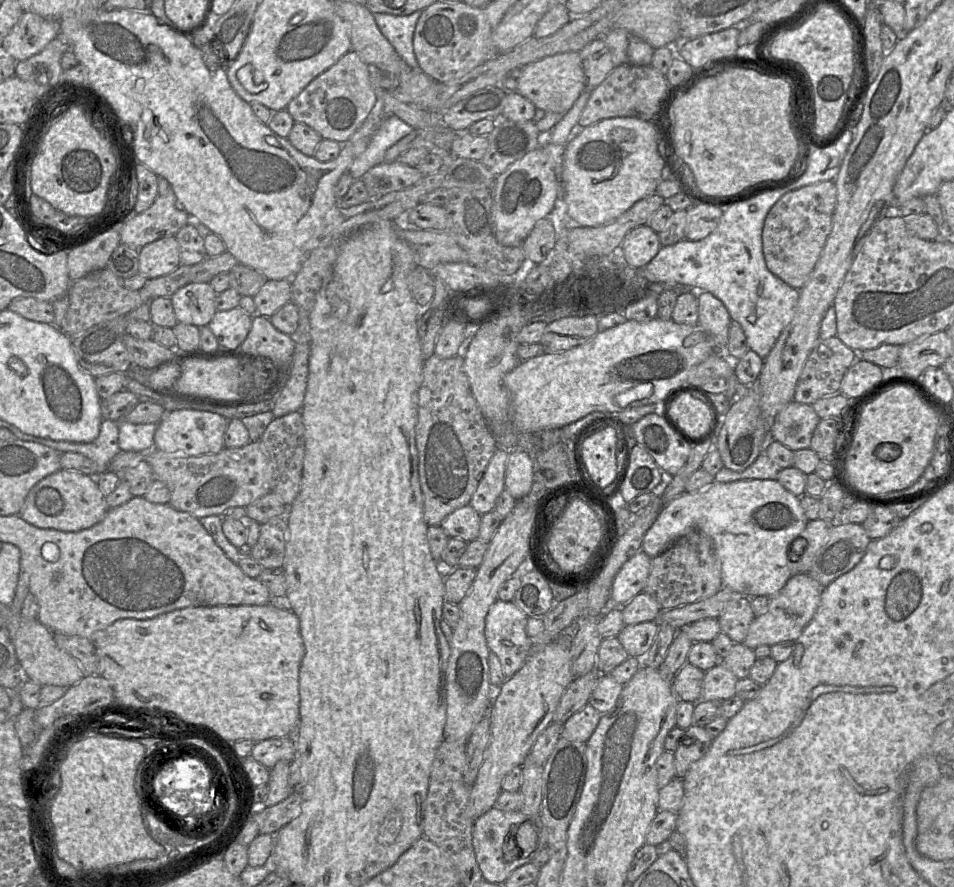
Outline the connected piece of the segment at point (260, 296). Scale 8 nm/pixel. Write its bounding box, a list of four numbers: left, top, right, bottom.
[253,280,291,318]

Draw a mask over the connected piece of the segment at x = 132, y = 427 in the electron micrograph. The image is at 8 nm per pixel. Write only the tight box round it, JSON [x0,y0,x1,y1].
[118,420,158,453]

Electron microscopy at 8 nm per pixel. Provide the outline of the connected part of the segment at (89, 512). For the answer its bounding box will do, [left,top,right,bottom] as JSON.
[19,469,108,532]

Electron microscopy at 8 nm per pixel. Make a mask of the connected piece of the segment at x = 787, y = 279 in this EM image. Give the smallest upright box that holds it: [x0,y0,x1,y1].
[762,181,836,289]

